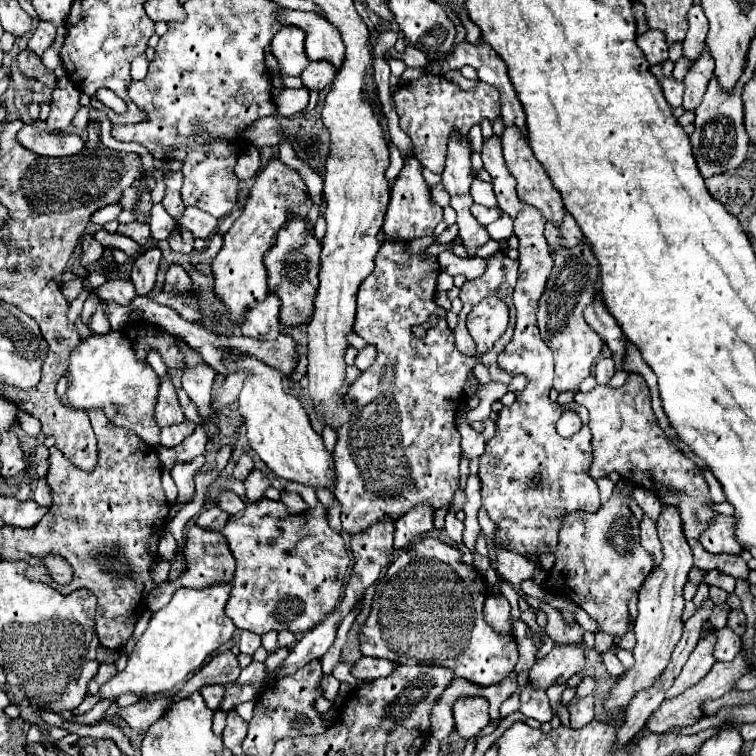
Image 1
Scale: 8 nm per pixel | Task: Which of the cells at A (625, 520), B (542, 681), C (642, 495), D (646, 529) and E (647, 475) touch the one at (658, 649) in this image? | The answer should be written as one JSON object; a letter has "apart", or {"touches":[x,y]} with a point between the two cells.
{"A":{"touches":[644,580]},"B":"apart","C":{"touches":[659,514]},"D":{"touches":[661,545]},"E":{"touches":[682,530]}}

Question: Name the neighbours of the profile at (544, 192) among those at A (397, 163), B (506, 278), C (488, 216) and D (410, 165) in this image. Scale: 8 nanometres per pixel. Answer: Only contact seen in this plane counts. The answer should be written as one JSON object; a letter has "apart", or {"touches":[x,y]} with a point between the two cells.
{"A":"apart","B":"apart","C":"apart","D":"apart"}

